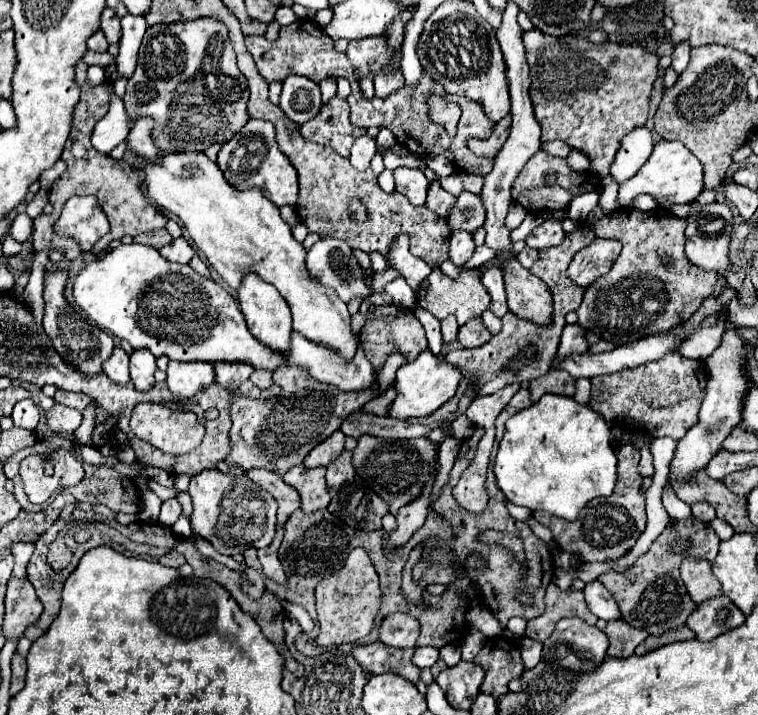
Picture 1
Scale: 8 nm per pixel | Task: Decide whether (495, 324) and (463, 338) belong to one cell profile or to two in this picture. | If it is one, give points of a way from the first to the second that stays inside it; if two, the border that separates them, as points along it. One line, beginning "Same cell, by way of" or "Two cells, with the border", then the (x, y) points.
Two cells, with the border (481, 318), (483, 324), (487, 327), (487, 329), (490, 329), (489, 331), (492, 334), (492, 336)

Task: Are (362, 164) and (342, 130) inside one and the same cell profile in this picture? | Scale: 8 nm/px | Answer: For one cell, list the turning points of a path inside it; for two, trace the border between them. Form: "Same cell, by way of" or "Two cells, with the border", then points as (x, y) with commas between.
Two cells, with the border (349, 158), (350, 150), (353, 146), (353, 143), (359, 137), (362, 137), (363, 135), (367, 134)

